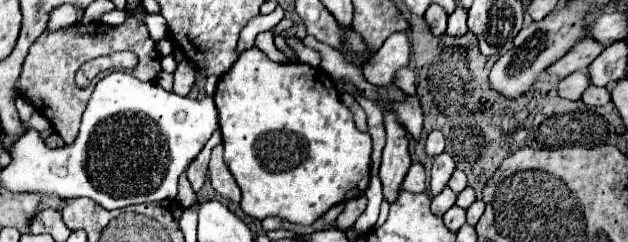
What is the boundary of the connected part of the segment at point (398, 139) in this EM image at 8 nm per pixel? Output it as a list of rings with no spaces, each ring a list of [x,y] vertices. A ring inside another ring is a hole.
[[[393,109],[385,111],[385,129],[387,129],[387,145],[383,149],[379,179],[383,183],[383,195],[389,203],[395,201],[397,191],[401,189],[403,177],[411,165],[407,129],[399,123]]]

